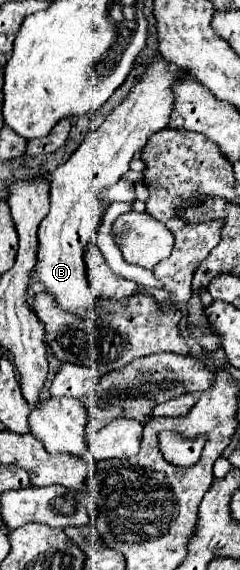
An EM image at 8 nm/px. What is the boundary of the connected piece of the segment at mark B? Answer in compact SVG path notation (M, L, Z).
M162 58L150 64L126 100L116 106L96 130L86 134L76 152L50 176L50 212L38 230L38 262L34 266L34 276L62 310L78 314L78 318L102 314L102 310L96 310L100 298L90 292L84 264L86 244L92 242L106 212L106 206L98 202L98 194L122 180L130 170L134 154L144 148L152 134L166 128L174 102L170 84L180 76L184 76L184 72Z

